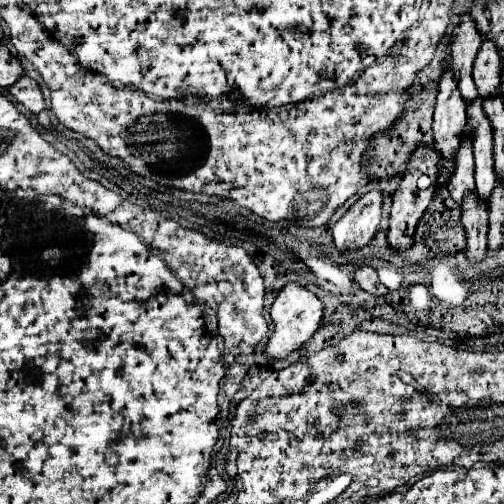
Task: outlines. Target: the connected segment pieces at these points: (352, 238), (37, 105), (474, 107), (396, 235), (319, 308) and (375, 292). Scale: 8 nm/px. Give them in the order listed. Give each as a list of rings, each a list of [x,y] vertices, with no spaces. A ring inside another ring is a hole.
[[[373,189],[363,195],[333,227],[333,243],[339,253],[357,251],[371,243],[379,231],[383,195]]]
[[[31,77],[19,79],[19,81],[9,89],[9,93],[11,93],[19,103],[23,103],[31,113],[35,113],[35,115],[39,115],[39,113],[45,109],[43,93],[41,93],[37,81],[31,79]]]
[[[475,99],[467,105],[467,123],[475,129],[473,137],[473,155],[475,155],[475,181],[477,197],[487,203],[491,189],[495,189],[495,169],[493,169],[493,129],[489,119],[481,109],[481,99]]]
[[[419,147],[411,161],[409,161],[409,169],[403,175],[403,181],[399,185],[399,189],[393,195],[393,205],[391,205],[391,215],[389,215],[389,231],[387,231],[387,245],[395,251],[407,251],[413,245],[413,237],[415,237],[415,229],[417,223],[421,221],[423,213],[427,211],[433,193],[435,193],[435,179],[437,179],[437,171],[439,171],[439,153],[433,147]]]
[[[287,283],[279,291],[279,295],[271,307],[271,319],[273,319],[275,329],[265,345],[265,355],[271,361],[287,359],[293,351],[297,351],[303,343],[307,343],[313,337],[313,333],[317,331],[317,327],[321,323],[321,317],[323,317],[323,305],[321,305],[319,297],[297,283]]]
[[[359,267],[355,271],[355,281],[357,281],[357,285],[363,291],[367,291],[373,297],[385,297],[385,295],[389,295],[389,289],[385,285],[381,285],[377,273],[371,267]]]

